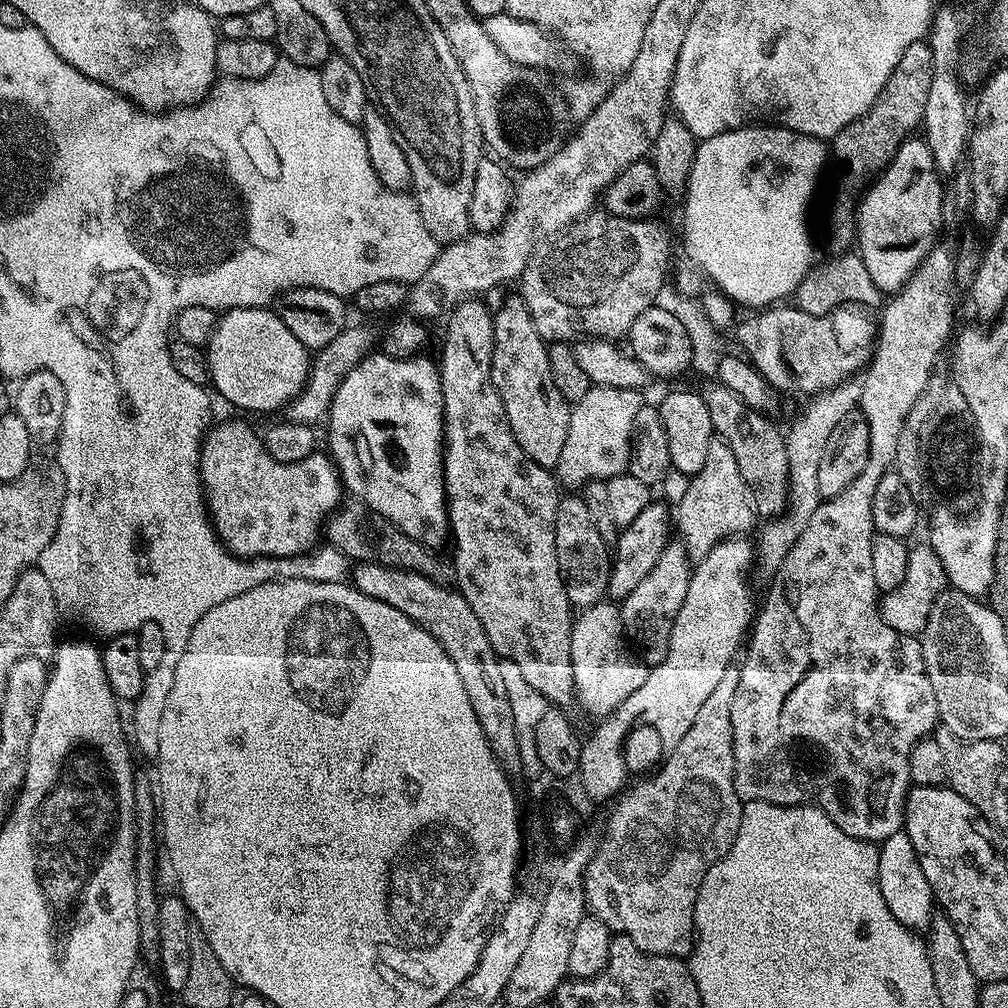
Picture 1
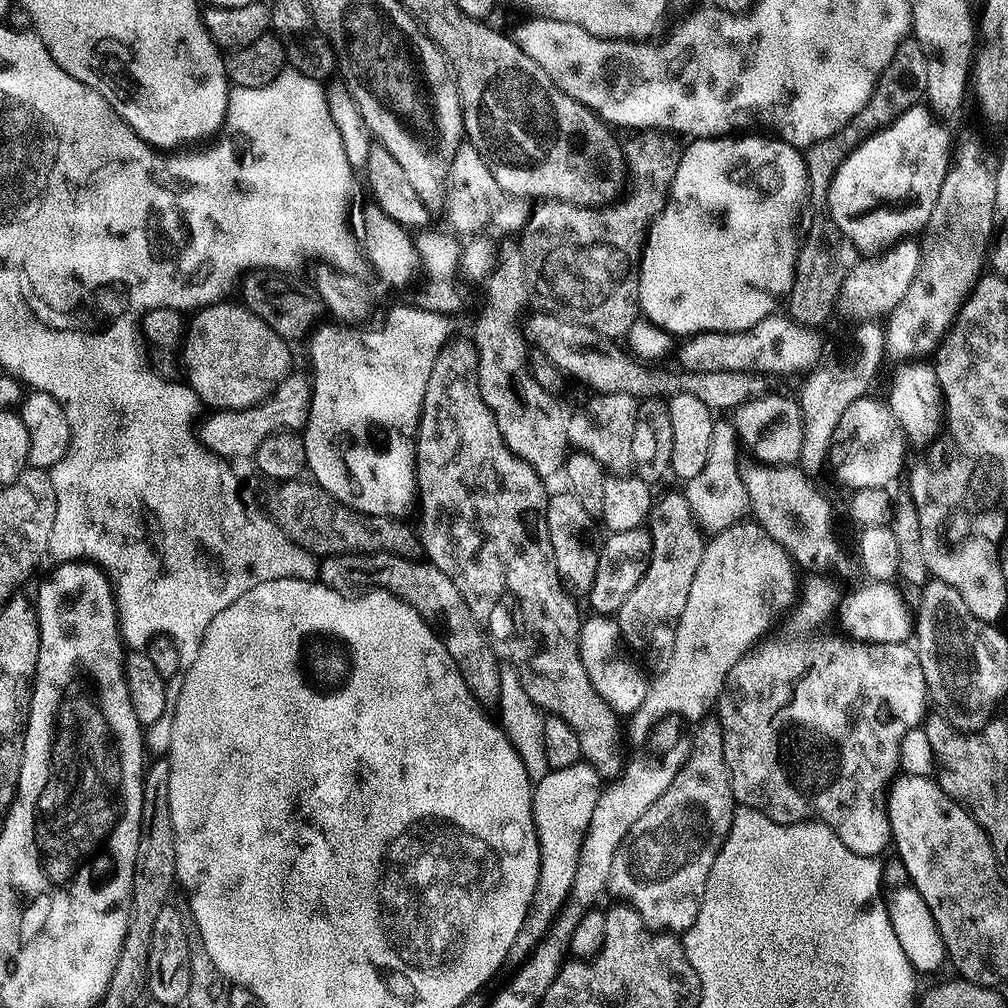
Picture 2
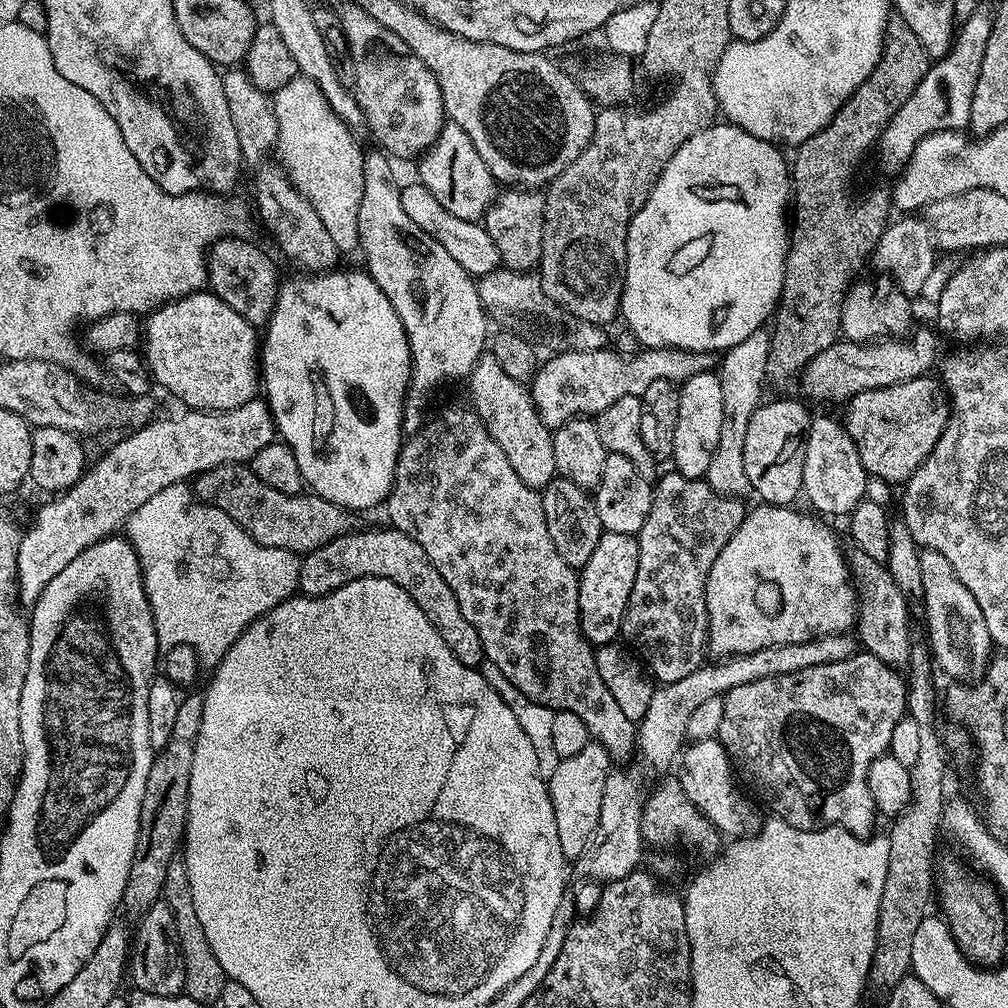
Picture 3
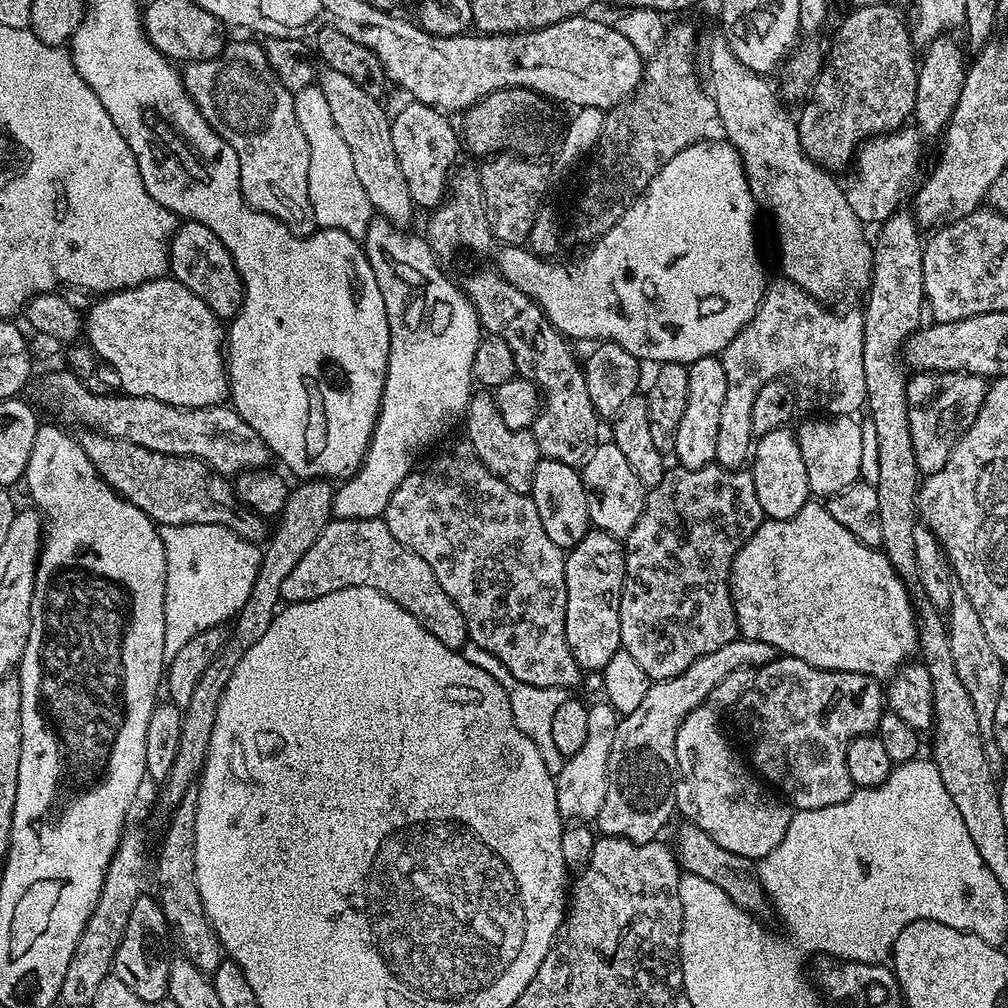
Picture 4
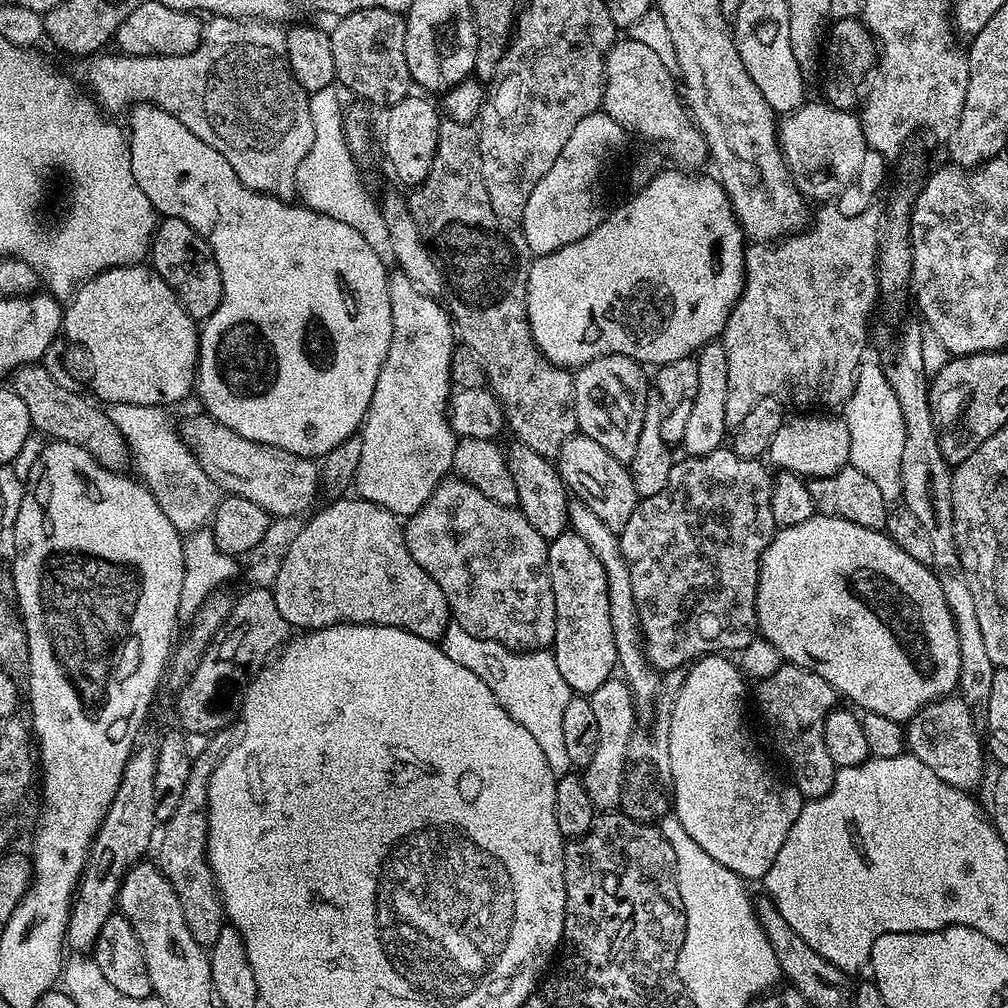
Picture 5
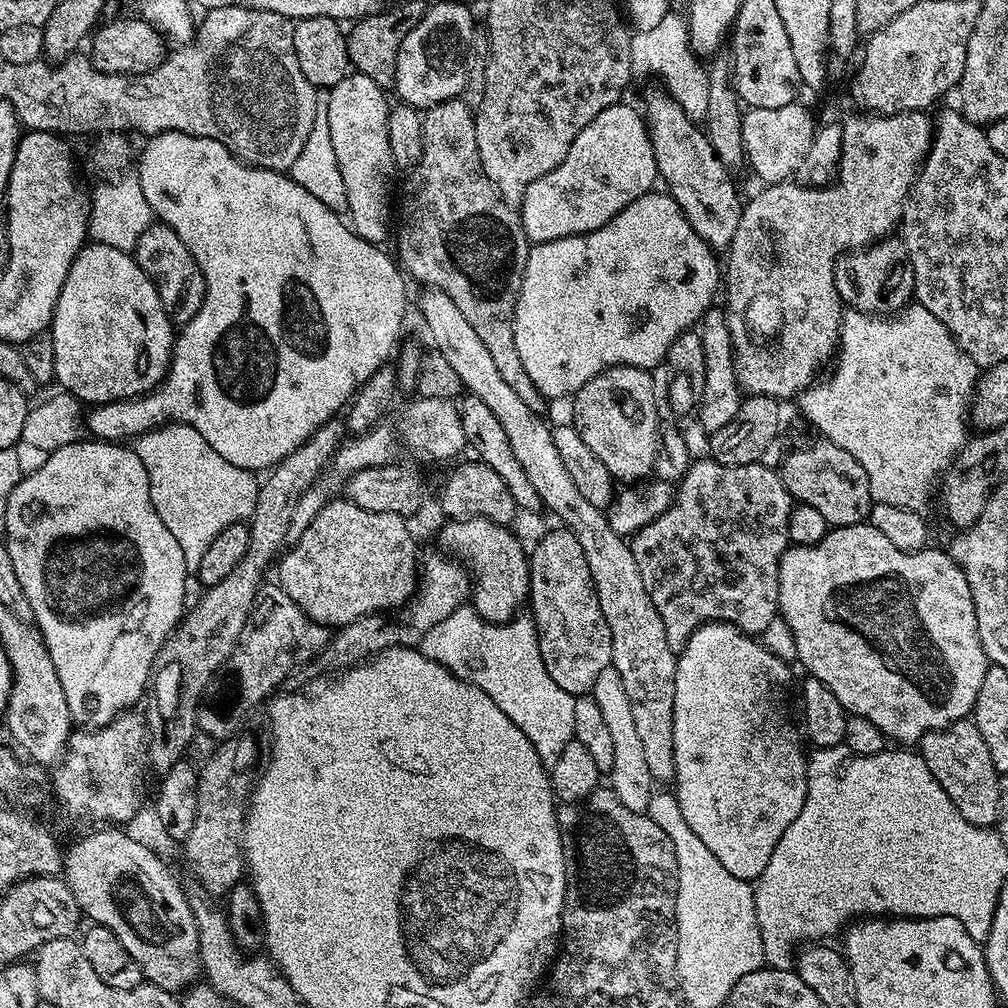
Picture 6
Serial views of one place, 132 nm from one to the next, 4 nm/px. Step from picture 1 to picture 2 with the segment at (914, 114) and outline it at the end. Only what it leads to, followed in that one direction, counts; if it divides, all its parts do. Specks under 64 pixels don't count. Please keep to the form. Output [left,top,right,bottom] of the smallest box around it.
[806,38,928,203]

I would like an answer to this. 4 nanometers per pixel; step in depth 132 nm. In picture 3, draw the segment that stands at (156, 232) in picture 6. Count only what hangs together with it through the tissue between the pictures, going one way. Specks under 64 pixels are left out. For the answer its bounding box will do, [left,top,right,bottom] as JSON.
[207,234,282,326]

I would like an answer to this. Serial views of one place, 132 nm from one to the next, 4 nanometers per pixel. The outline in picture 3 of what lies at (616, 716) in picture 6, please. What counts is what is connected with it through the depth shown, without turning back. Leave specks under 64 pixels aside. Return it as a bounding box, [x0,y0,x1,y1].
[548,742,610,858]

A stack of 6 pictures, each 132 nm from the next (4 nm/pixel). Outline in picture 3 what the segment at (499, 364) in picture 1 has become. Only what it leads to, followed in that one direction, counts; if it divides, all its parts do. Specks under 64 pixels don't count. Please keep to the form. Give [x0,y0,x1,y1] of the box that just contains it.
[466,186,557,490]

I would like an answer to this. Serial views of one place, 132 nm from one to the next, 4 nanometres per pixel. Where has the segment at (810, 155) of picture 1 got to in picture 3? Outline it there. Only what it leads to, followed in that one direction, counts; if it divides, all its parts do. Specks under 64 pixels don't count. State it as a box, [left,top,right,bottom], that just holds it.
[619,122,792,353]

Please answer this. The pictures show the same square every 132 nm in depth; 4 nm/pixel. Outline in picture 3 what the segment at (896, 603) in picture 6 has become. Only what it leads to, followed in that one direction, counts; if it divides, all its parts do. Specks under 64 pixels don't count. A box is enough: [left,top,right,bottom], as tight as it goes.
[706,502,858,658]

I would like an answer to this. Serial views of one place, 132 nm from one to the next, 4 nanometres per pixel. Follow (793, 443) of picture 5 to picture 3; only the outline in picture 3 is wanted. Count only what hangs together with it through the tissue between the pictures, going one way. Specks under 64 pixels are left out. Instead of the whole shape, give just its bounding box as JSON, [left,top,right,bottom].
[803,416,870,517]

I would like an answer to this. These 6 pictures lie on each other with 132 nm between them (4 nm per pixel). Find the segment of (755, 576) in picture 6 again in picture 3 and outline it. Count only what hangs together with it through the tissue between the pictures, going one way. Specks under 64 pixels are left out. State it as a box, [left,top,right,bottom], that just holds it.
[622,471,744,685]

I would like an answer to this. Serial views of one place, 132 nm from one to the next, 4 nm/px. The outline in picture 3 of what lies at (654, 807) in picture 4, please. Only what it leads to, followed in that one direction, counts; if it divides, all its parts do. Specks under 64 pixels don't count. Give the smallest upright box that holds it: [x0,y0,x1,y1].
[576,634,853,884]

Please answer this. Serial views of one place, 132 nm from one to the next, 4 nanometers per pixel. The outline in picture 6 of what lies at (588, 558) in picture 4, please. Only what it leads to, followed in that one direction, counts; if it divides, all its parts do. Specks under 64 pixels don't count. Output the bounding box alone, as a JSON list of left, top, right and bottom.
[528,526,612,696]

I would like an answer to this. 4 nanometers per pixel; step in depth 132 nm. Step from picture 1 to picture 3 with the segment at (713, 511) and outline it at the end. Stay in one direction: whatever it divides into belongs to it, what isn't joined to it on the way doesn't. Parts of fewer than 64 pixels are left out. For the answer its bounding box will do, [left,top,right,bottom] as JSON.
[707,330,768,498]

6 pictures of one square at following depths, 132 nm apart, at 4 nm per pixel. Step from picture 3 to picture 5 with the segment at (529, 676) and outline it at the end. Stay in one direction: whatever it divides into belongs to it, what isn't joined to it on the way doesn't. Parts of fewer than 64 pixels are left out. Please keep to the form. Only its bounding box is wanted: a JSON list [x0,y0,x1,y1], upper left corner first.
[403,478,556,652]

